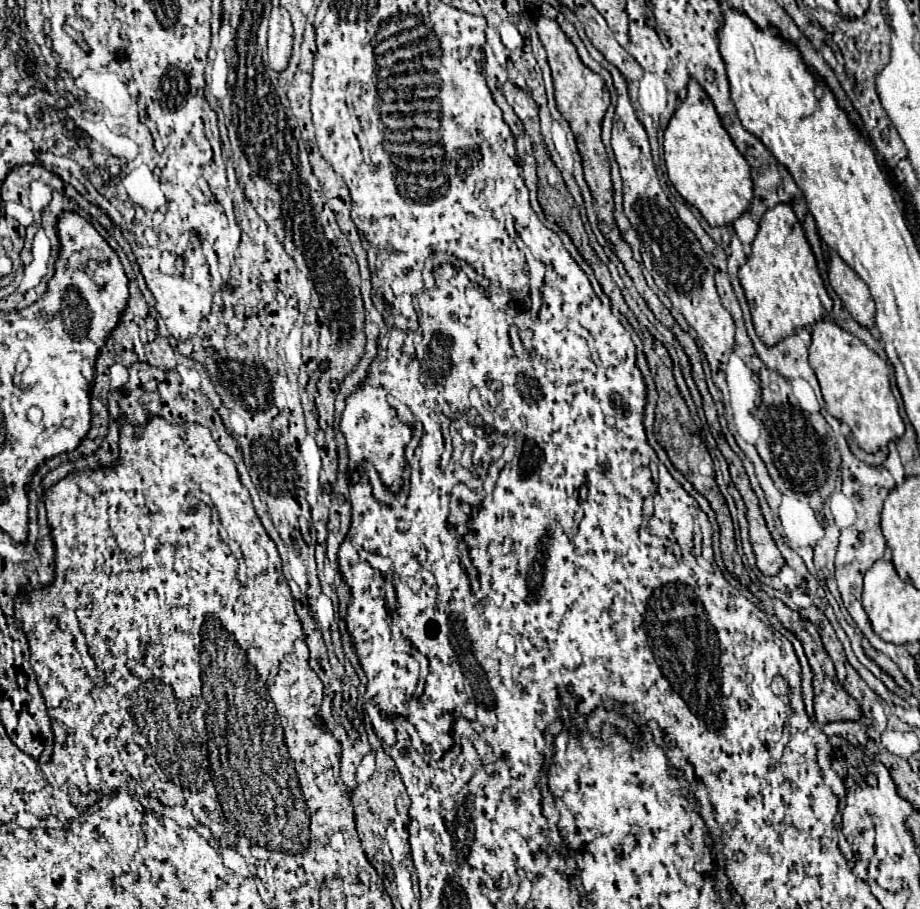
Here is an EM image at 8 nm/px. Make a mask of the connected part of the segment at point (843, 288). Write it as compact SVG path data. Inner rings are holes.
M828 250L828 282L858 324L866 328L874 326L874 300L868 286L836 254L836 250Z

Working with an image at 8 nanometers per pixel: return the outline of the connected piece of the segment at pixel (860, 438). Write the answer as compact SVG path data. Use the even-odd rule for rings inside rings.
M830 320L816 322L808 350L810 366L820 382L826 410L850 426L854 442L864 452L874 454L878 450L886 450L890 442L896 442L904 434L904 422L890 390L888 366L876 352Z

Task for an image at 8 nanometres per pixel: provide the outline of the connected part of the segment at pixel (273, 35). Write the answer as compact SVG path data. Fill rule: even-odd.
M274 8L268 26L268 58L276 72L286 70L292 52L292 22L284 8Z

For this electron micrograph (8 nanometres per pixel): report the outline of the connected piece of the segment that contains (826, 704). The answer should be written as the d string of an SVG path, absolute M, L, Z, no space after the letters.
M818 636L818 656L808 656L808 662L814 672L812 686L814 686L816 720L820 724L826 724L826 722L836 722L836 720L860 718L862 714L860 706L840 686L834 674L834 664L830 656L824 652L820 636Z

